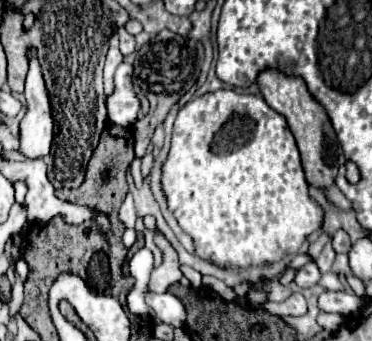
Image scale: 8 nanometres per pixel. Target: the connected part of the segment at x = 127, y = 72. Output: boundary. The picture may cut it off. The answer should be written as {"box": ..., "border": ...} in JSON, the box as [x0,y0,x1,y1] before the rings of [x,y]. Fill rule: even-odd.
{"box":[106,63,142,129],"border":[[[120,63],[116,69],[114,91],[106,97],[106,109],[108,119],[122,129],[130,129],[136,123],[142,105],[132,89],[132,65]]]}

